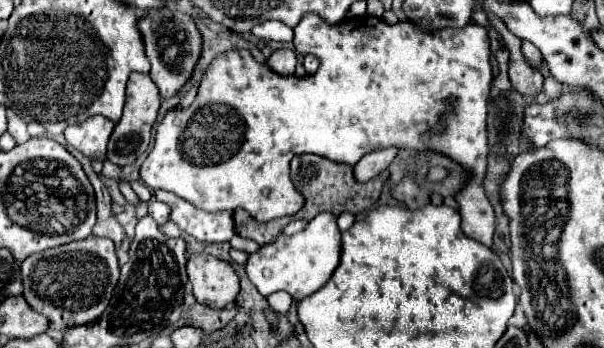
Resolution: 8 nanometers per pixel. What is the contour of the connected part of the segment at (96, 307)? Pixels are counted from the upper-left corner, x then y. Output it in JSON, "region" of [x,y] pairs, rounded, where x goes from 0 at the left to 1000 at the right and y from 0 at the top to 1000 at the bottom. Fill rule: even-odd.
{"region":[[[147,678],[124,701],[108,701],[68,730],[55,730],[35,759],[38,856],[58,897],[81,920],[84,948],[111,948],[144,931],[180,879],[197,805],[197,753],[180,684]]]}

